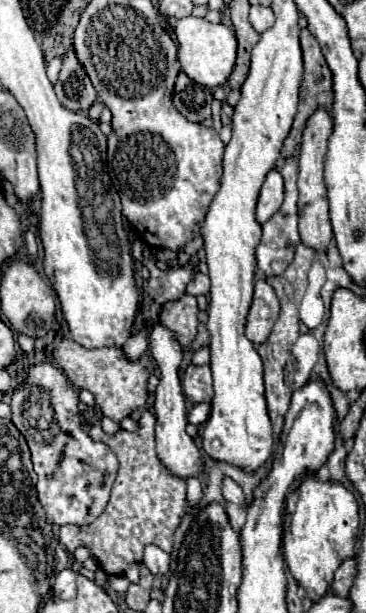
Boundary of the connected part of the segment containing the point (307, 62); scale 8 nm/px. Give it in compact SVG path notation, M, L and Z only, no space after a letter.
M304 28L300 32L300 46L302 46L302 54L304 54L304 80L302 80L302 86L300 86L300 102L298 102L298 112L294 116L294 124L292 124L292 130L282 146L282 158L292 158L292 156L298 156L298 148L300 148L300 142L302 142L302 134L304 134L304 128L308 126L308 118L316 112L316 110L330 110L332 108L332 102L334 102L334 90L332 90L332 72L322 56L322 50L320 50L320 44L316 42L316 38Z

